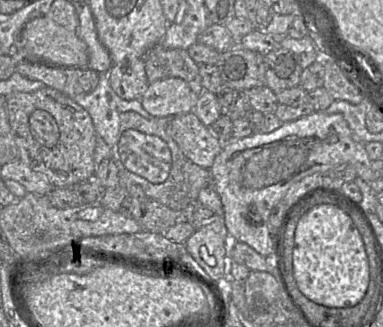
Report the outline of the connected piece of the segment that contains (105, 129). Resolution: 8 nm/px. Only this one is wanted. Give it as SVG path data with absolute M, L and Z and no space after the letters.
M100 73L99 84L91 93L79 94L70 98L72 98L74 102L82 106L90 114L97 135L101 137L110 147L113 146L115 143L115 138L119 134L121 113L134 111L143 117L152 117L142 107L140 100L125 100L115 93L109 84L108 73Z

